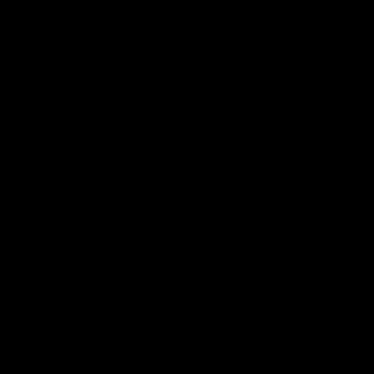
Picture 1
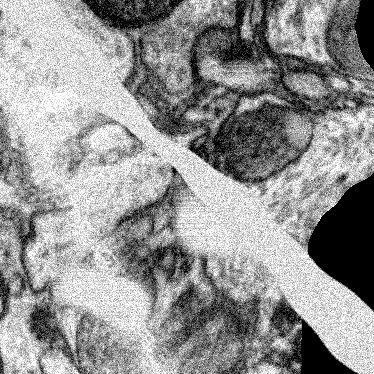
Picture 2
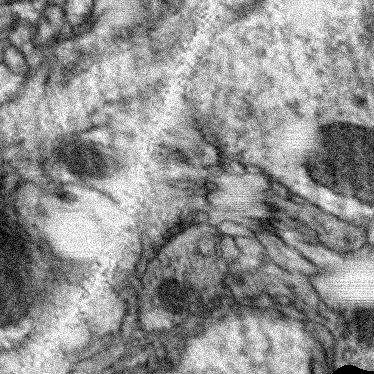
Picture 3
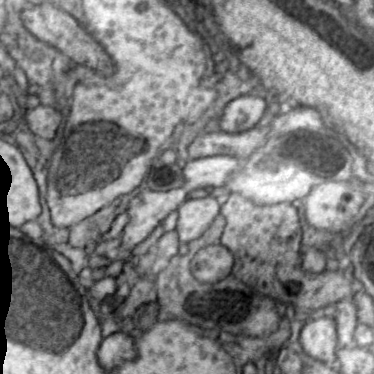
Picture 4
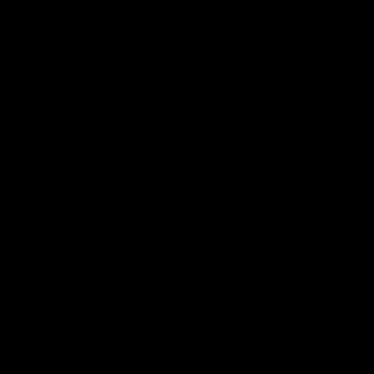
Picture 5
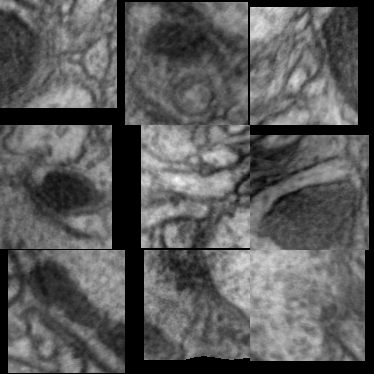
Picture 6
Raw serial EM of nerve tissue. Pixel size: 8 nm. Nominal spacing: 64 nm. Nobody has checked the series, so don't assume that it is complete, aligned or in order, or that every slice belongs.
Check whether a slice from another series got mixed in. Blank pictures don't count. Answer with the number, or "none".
2

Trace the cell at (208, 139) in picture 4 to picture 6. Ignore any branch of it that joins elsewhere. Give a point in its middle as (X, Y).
(166, 205)

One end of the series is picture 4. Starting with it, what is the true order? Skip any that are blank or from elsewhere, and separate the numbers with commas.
4, 6, 3

